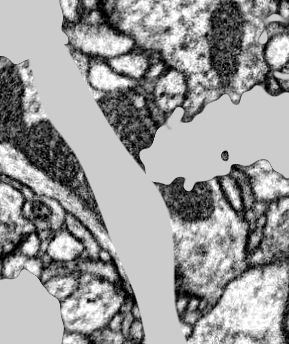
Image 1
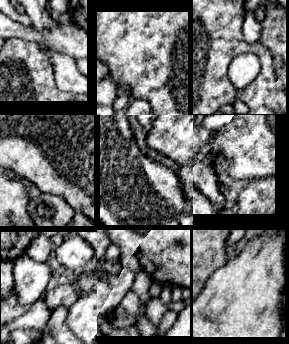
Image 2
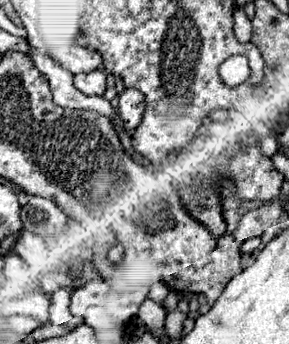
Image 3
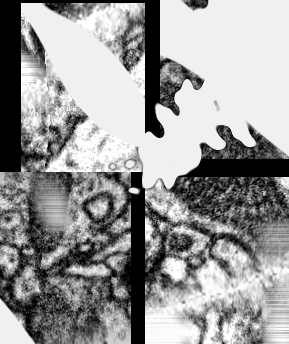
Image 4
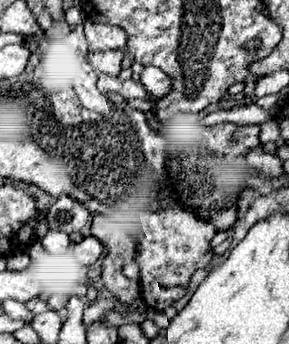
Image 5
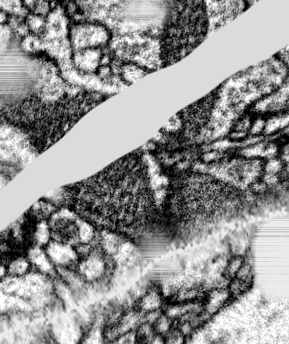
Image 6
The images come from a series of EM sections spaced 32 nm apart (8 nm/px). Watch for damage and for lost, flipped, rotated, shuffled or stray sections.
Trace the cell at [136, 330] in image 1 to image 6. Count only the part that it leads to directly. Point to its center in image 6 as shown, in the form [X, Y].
[174, 340]

